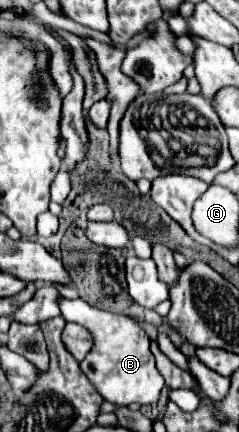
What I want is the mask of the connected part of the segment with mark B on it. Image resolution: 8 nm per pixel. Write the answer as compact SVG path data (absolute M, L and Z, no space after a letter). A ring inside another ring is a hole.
M62 298L60 310L66 322L76 322L92 334L94 340L92 352L80 362L80 368L86 374L86 378L94 384L94 388L102 394L104 400L118 406L126 406L132 402L154 404L160 398L164 378L156 368L154 354L150 352L150 338L134 318L98 310L80 298L76 300Z

